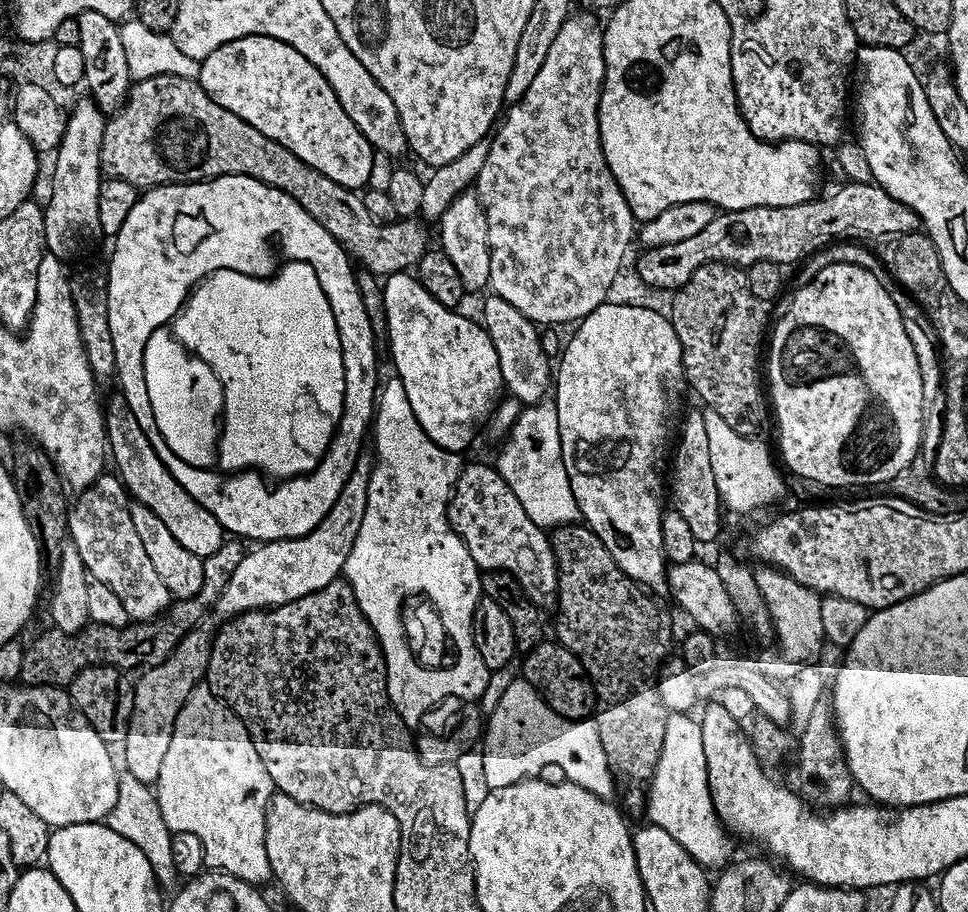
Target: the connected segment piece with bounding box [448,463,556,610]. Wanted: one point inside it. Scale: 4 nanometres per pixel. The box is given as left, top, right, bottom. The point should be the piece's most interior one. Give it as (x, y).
(483, 510)

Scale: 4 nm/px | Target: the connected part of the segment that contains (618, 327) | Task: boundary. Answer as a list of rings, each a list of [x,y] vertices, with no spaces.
[[[612,303],[600,304],[575,325],[576,333],[569,338],[560,356],[560,368],[558,364],[554,372],[554,401],[562,462],[583,523],[604,543],[606,550],[610,550],[610,558],[618,562],[633,582],[660,594],[666,588],[660,475],[663,472],[665,475],[666,457],[674,436],[674,432],[668,429],[668,419],[675,414],[676,404],[668,388],[685,383],[682,346],[671,319],[665,313],[663,316],[640,304]]]

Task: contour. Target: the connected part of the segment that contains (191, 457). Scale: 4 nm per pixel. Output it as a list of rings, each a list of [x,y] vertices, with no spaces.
[[[165,326],[156,328],[147,339],[143,373],[161,441],[170,446],[172,455],[185,459],[196,468],[211,467],[216,458],[224,408],[224,391],[214,370],[193,355]]]

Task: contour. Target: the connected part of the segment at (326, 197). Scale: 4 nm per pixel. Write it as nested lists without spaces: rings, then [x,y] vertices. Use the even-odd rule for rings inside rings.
[[[158,74],[154,78],[137,80],[128,90],[128,99],[118,112],[111,113],[102,134],[101,173],[113,180],[125,180],[137,190],[156,188],[159,184],[196,184],[200,180],[213,180],[216,176],[249,176],[272,188],[282,190],[335,238],[359,267],[379,278],[393,276],[395,272],[415,269],[422,254],[429,251],[428,232],[416,218],[397,218],[393,224],[383,224],[370,214],[359,191],[326,178],[322,170],[306,166],[298,154],[286,150],[274,138],[266,138],[262,130],[254,130],[250,122],[242,122],[238,114],[230,114],[226,106],[218,106],[210,94],[200,85],[199,79],[191,80],[170,74]]]

